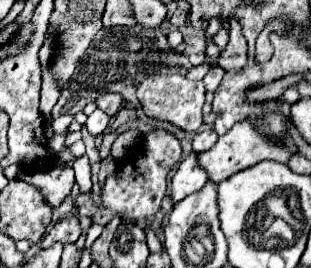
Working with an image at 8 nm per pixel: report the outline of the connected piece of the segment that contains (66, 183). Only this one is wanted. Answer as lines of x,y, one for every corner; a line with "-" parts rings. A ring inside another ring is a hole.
52,167
50,171
21,172
17,177
40,188
48,205
54,210
70,194
75,175
72,167

